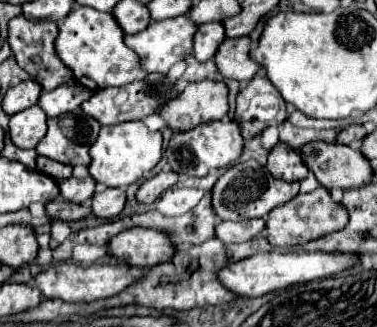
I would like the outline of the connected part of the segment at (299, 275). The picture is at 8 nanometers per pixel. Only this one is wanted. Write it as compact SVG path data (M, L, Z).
M275 251L255 253L251 257L245 257L241 261L229 263L223 269L219 269L217 281L221 281L221 285L225 285L225 289L229 289L235 295L261 297L265 293L285 289L293 283L307 283L307 281L337 275L337 273L345 271L347 267L353 267L357 263L359 263L357 255L353 255L353 253L339 253L339 255L331 255L331 253L323 253L323 251L313 251L313 253L275 253Z

